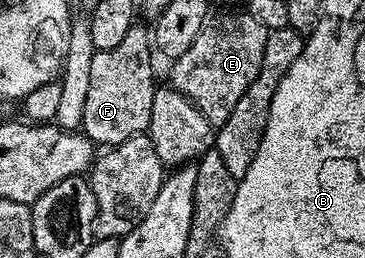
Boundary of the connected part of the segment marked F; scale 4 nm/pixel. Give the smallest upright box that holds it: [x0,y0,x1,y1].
[81,23,157,146]

